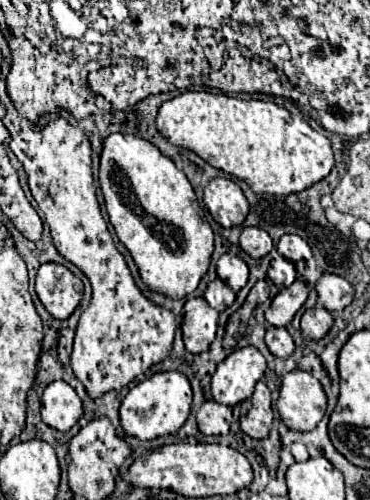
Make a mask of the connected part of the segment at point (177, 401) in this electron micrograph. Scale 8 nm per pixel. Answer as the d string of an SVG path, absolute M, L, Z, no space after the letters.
M181 371L155 373L153 377L137 383L125 395L121 409L119 409L121 425L127 435L133 435L141 441L163 437L163 435L173 435L183 427L183 423L189 417L191 397L193 397L193 393L191 393L189 379Z

